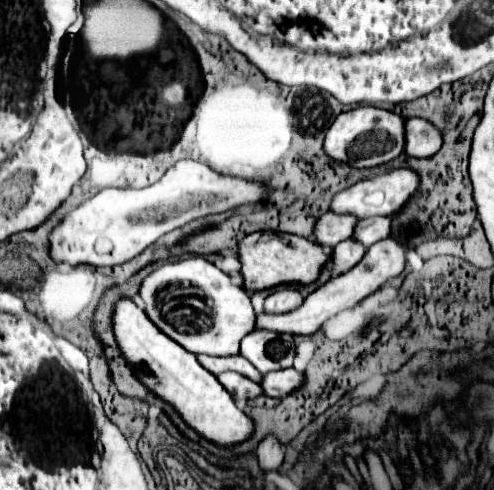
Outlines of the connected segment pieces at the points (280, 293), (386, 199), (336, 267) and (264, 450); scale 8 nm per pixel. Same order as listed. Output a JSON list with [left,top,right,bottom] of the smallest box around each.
[[263,287,303,315],[331,167,421,219],[333,239,365,275],[257,433,283,469]]

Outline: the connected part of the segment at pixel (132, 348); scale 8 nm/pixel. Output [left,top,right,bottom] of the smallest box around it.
[113,299,253,445]

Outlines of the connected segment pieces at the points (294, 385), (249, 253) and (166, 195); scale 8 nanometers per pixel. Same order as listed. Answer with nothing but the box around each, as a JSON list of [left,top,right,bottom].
[[263,369,305,397],[239,231,331,291],[49,159,269,265]]

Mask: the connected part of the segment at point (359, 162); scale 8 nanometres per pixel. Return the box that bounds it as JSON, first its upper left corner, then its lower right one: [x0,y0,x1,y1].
[325,105,405,167]

